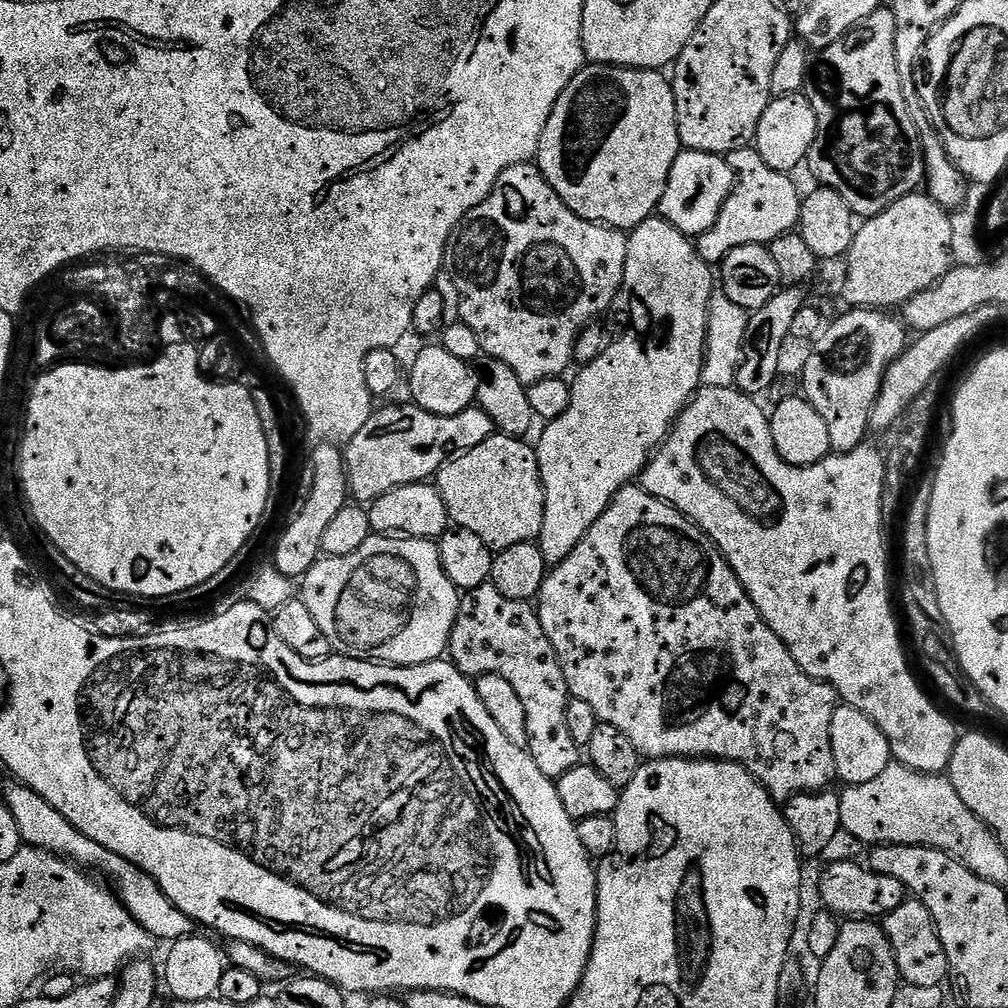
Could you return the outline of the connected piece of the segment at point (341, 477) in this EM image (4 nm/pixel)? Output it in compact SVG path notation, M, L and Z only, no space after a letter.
M320 442L315 446L317 448L313 450L310 460L310 466L314 470L314 490L310 498L306 498L302 510L291 517L293 520L277 538L276 553L270 556L271 563L275 564L282 574L293 578L303 578L317 560L321 559L322 534L326 526L330 526L330 521L338 515L338 510L342 510L350 500L348 471L344 465L343 451L337 445L327 442Z

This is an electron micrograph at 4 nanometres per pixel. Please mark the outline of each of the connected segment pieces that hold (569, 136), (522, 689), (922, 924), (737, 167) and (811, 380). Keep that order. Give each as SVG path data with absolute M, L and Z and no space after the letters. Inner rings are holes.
M585 63L578 74L562 90L558 102L554 102L554 110L546 122L546 130L542 130L540 148L534 157L535 163L540 169L540 173L546 178L546 182L566 202L574 214L578 214L584 220L589 220L595 224L604 224L607 228L619 228L621 230L631 230L637 228L644 220L649 220L660 207L660 199L666 190L666 182L670 178L670 166L674 166L674 158L682 150L680 135L678 134L678 122L676 121L676 99L672 89L671 79L663 71L650 68L619 68L613 64L593 64Z
M490 582L467 589L460 597L447 655L457 670L469 678L493 672L514 686L526 710L528 753L546 778L558 781L562 774L580 765L582 750L574 742L566 722L570 699L566 674L562 674L554 646L550 646L550 638L546 638L546 630L542 630L537 609L531 603L498 594Z
M905 898L898 910L883 917L882 927L886 938L890 938L894 962L898 962L903 983L910 986L941 986L948 980L946 949L942 947L942 938L938 938L938 930L934 918L930 918L930 910L926 910L921 900Z
M752 146L727 153L726 159L736 173L736 184L718 214L718 222L714 222L710 230L698 237L699 254L710 266L719 265L730 254L730 250L738 246L770 245L793 231L800 222L802 192L796 189L789 173L766 166L766 162L762 162L762 154L758 154Z
M852 308L845 316L838 317L836 324L829 323L811 345L812 353L804 364L802 392L814 406L814 410L822 414L822 422L826 422L826 431L830 434L833 453L849 452L865 443L864 435L869 435L870 432L868 423L874 410L874 402L880 393L882 378L888 367L903 354L910 343L909 329L897 317L896 321L892 316L895 315L884 310Z

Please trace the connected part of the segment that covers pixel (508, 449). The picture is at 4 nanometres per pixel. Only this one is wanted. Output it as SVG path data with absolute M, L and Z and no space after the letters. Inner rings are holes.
M494 434L486 438L482 446L474 446L474 450L466 450L453 456L434 477L434 486L440 491L449 521L455 527L478 534L478 538L482 538L482 542L486 542L493 553L506 550L510 546L530 544L540 538L544 517L544 487L540 481L535 447L531 443L527 444L528 442L518 436Z

